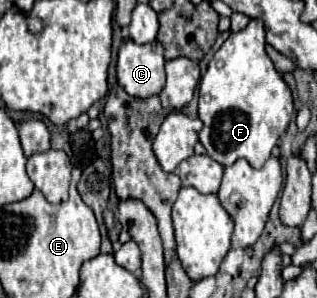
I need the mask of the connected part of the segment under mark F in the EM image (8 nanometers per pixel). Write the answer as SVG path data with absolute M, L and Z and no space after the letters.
M250 20L244 30L228 36L202 76L198 96L198 118L204 124L198 138L208 156L222 166L246 158L252 168L262 168L294 112L292 92L266 54L264 22Z

